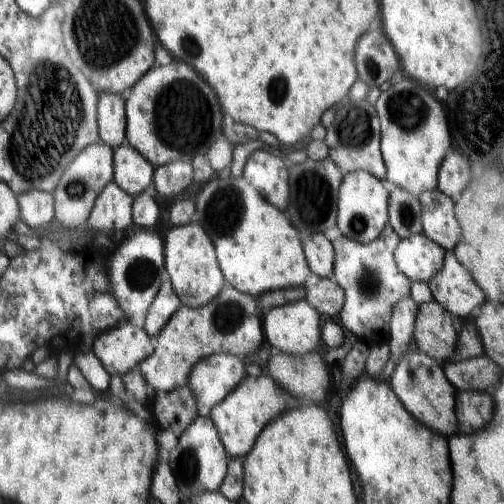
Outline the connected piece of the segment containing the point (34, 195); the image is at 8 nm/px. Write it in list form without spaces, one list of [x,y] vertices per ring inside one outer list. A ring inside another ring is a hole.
[[[31,190],[19,194],[20,218],[30,228],[48,224],[55,217],[55,199],[53,193]]]

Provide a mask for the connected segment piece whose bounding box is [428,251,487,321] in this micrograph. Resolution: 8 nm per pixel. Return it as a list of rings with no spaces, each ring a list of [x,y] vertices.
[[[446,251],[444,266],[428,282],[432,296],[457,321],[475,314],[487,299],[470,272],[458,262],[454,251]]]

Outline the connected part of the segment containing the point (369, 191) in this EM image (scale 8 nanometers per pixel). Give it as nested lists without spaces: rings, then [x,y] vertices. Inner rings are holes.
[[[355,170],[345,173],[338,192],[336,226],[338,230],[360,244],[370,244],[381,234],[388,222],[388,190],[384,182],[370,172]]]

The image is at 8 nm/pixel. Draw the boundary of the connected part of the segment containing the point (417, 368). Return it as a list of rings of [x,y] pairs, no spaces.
[[[414,338],[410,342],[410,348],[404,352],[400,362],[396,364],[388,383],[404,408],[419,424],[427,426],[432,431],[444,436],[452,436],[457,433],[458,420],[454,410],[457,390],[446,378],[442,363],[422,352]]]

